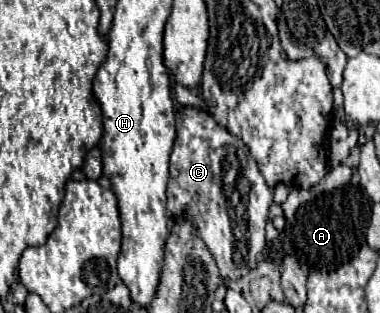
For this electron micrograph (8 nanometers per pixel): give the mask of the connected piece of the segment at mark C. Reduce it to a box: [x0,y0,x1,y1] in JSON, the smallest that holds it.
[167,107,273,281]

